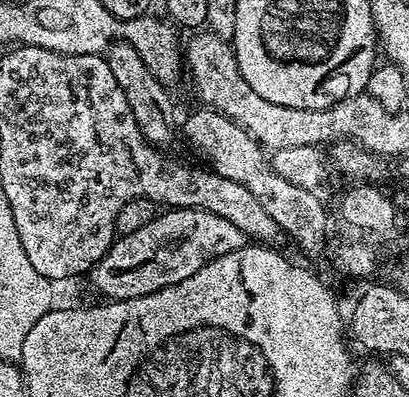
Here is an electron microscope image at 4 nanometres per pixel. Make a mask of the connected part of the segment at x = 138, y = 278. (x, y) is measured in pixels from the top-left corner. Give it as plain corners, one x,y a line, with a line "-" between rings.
166,208
154,219
131,235
119,237
110,251
88,272
88,279
103,294
103,299
127,302
152,292
160,292
172,284
188,280
204,264
228,252
236,252
248,245
248,239
236,224
216,216
216,212
192,208

